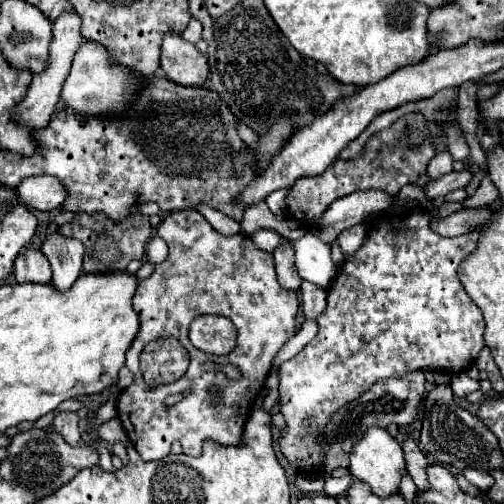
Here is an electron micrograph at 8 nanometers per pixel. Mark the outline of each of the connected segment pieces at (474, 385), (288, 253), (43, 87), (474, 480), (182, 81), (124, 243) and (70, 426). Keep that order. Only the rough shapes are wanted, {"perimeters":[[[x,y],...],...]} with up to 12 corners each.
{"perimeters":[[[454,375],[450,385],[454,395],[480,389],[480,381],[464,375]],[[288,239],[274,251],[278,283],[298,291],[294,249]],[[76,11],[52,25],[46,69],[36,73],[16,119],[50,121],[82,45]],[[476,469],[464,471],[472,485],[490,491],[492,475]],[[176,33],[164,37],[160,69],[172,83],[200,87],[206,57]],[[78,213],[60,227],[86,245],[84,273],[124,271],[144,259],[142,213],[110,223]],[[58,413],[56,431],[68,445],[80,443],[78,415]]]}

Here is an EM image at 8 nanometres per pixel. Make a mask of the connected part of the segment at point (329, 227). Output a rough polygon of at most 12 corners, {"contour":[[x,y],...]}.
{"contour":[[384,191],[336,199],[320,217],[316,235],[328,243],[344,229],[386,211]]}

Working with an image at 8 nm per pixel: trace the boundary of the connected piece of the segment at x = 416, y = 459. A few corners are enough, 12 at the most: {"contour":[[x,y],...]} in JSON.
{"contour":[[412,439],[404,447],[408,473],[418,491],[428,491],[428,459]]}

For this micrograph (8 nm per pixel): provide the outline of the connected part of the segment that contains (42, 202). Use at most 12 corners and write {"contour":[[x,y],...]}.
{"contour":[[50,175],[22,179],[16,191],[28,207],[52,211],[68,197]]}

